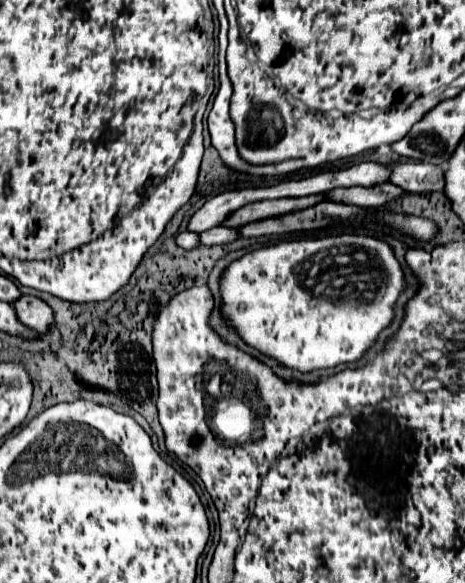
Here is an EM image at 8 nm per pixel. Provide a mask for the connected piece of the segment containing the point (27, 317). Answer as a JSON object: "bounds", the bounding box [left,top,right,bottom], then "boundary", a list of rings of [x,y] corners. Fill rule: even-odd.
{"bounds":[11,295,53,333],"boundary":[[[21,295],[17,301],[11,303],[17,319],[27,325],[33,331],[45,333],[47,327],[53,323],[53,311],[47,303],[43,303],[41,299],[33,297],[33,295]]]}

